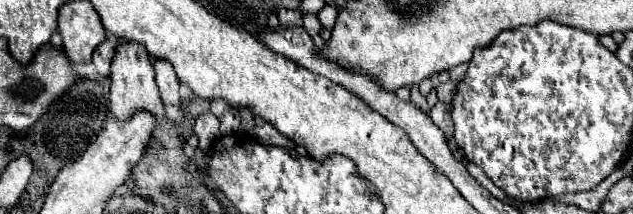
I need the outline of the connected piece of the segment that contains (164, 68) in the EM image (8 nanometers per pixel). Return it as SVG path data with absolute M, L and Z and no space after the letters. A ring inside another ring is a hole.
M156 60L154 70L156 70L156 82L158 82L158 88L160 88L160 96L162 96L164 106L180 108L182 98L178 94L180 86L178 86L178 78L176 78L174 68L166 60Z

